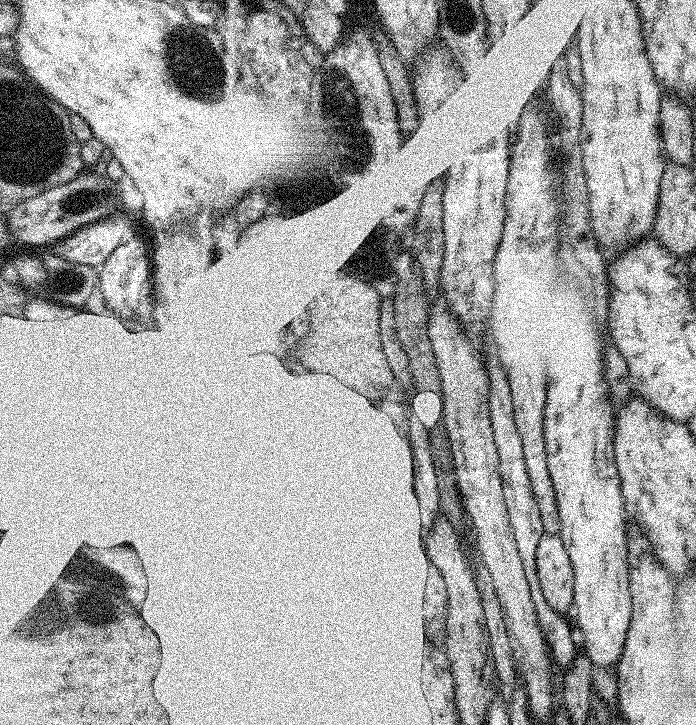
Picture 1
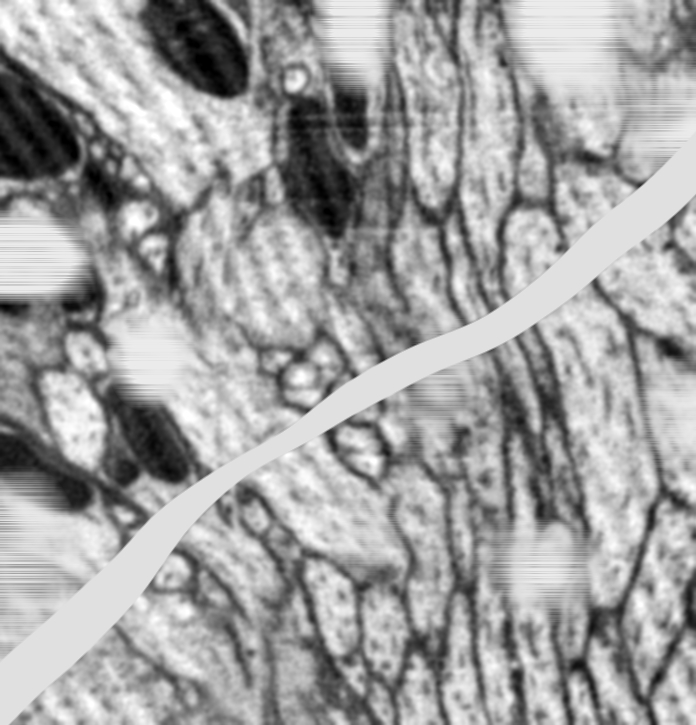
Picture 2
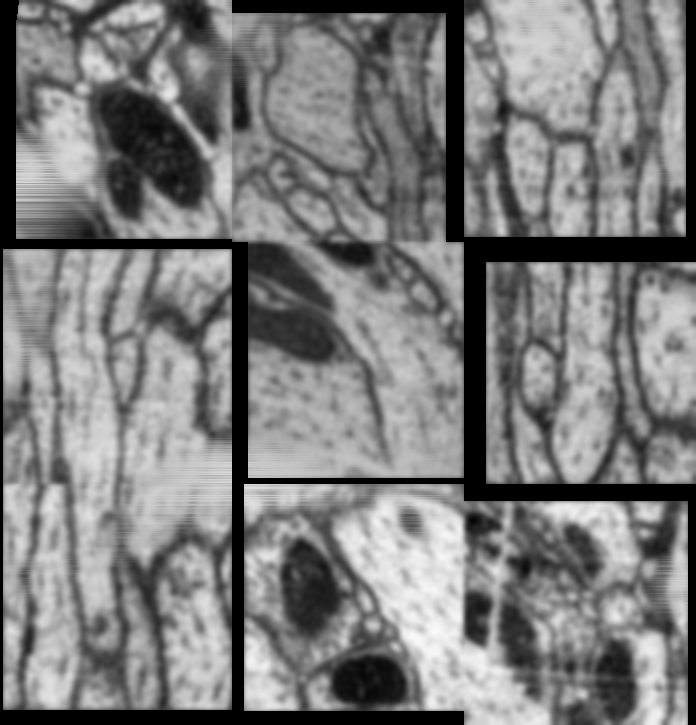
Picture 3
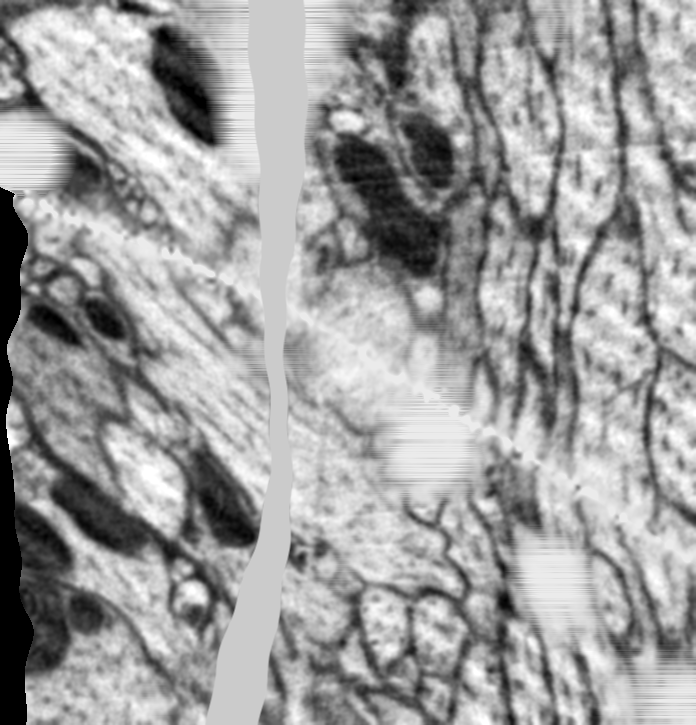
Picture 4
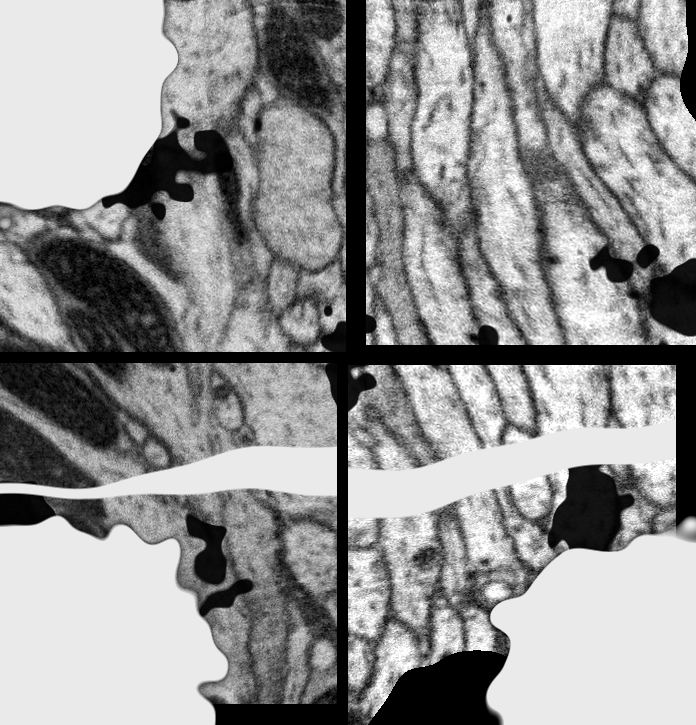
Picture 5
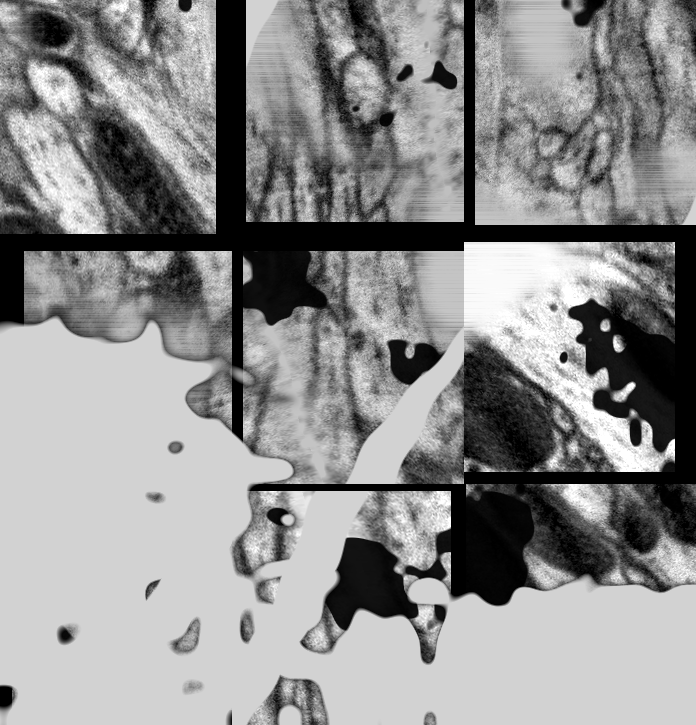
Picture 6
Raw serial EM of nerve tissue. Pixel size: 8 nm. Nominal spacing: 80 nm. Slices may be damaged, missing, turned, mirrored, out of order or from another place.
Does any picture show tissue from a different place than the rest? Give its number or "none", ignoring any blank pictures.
none

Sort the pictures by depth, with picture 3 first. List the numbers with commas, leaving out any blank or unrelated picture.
3, 5, 1, 6, 2, 4

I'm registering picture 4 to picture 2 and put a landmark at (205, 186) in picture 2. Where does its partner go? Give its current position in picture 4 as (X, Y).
(233, 250)

